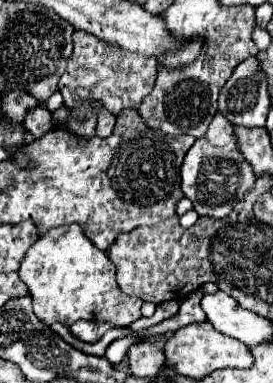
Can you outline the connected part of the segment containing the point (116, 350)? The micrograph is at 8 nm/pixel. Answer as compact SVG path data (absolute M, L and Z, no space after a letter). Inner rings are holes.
M122 337L122 339L118 339L118 341L112 341L112 343L108 345L108 349L106 349L106 359L112 361L112 365L118 365L118 363L126 357L128 345L132 345L132 343L136 343L136 341L138 341L138 339L134 339L134 337Z

